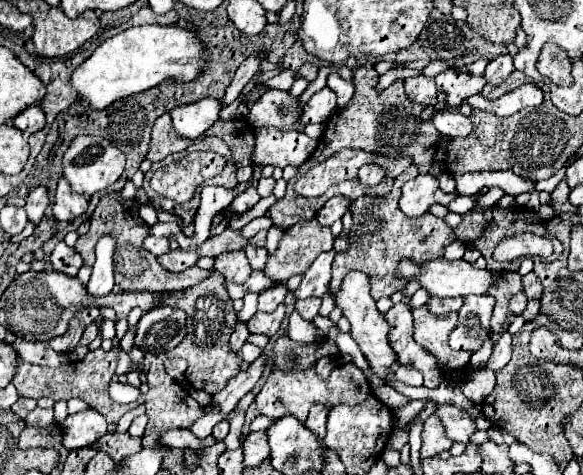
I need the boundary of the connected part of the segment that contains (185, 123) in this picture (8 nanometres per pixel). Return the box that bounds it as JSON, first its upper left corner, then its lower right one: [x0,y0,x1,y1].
[172,98,222,140]

